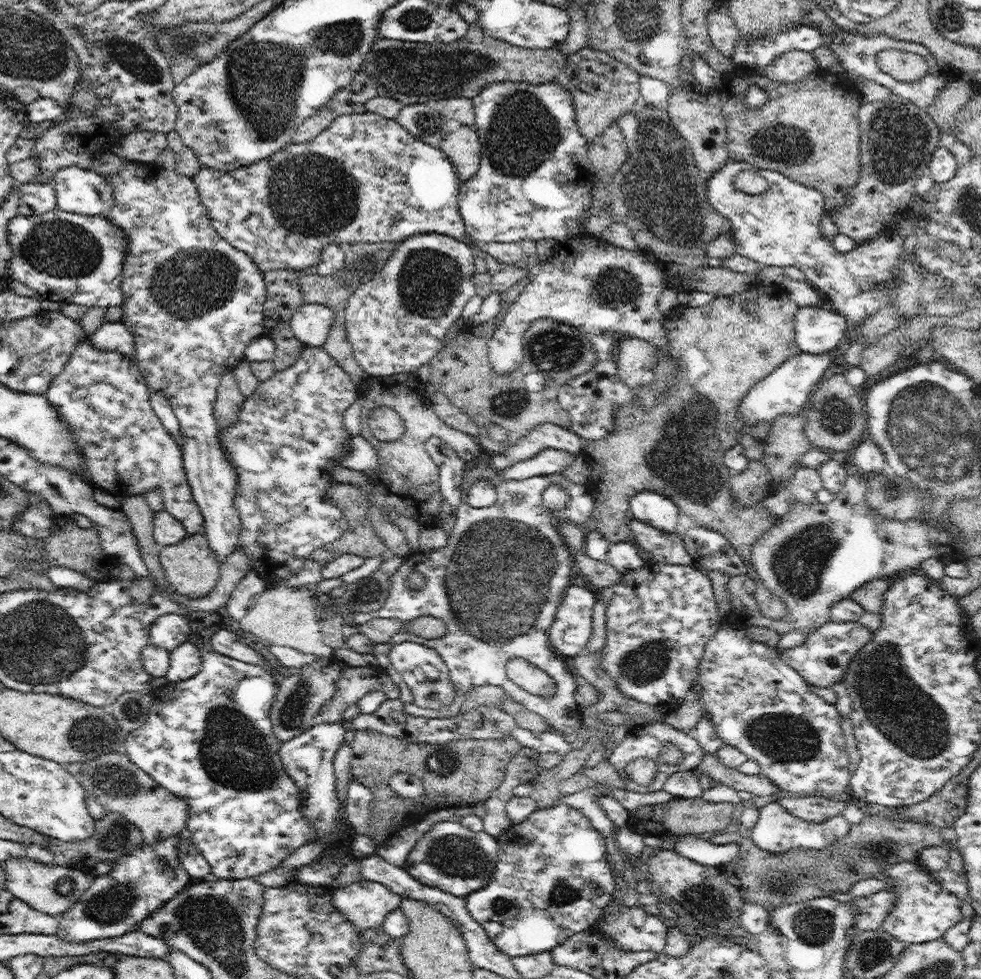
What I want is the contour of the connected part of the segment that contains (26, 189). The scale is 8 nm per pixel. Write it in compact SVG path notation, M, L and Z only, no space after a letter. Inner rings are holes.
M28 181L22 183L18 214L22 216L41 215L57 207L53 183Z

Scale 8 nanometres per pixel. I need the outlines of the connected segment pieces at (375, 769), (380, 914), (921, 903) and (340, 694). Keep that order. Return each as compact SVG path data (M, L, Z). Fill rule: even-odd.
M366 729L356 730L350 745L353 748L351 772L354 781L370 788L374 795L369 834L380 834L384 829L419 819L433 809L446 808L448 804L484 803L500 788L506 776L507 764L522 747L514 737L424 744ZM397 772L418 776L424 795L418 799L396 796L389 780Z
M361 879L332 891L332 904L358 933L382 928L389 912L399 908L402 896L398 896L385 884Z
M902 860L888 867L878 876L878 879L886 878L894 880L894 886L887 891L895 894L897 902L882 923L882 929L906 945L943 938L946 930L953 928L963 920L960 912L961 900L942 888L941 884L934 882L930 872L922 868L917 861Z
M344 664L337 680L336 692L325 704L317 721L328 724L343 721L343 712L373 690L385 692L388 699L397 699L401 695L399 686L382 667L350 667Z

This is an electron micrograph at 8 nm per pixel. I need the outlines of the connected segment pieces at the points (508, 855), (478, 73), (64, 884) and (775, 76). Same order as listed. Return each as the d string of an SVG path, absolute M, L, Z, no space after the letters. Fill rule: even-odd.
M560 802L556 806L552 806L552 808L536 810L536 812L529 818L526 818L526 822L522 822L522 824L511 824L510 828L502 833L498 839L501 848L500 856L498 856L498 864L496 864L491 881L486 884L485 887L479 888L475 893L469 894L464 899L466 900L465 905L472 918L486 930L486 934L490 937L490 940L492 940L504 954L515 957L551 951L559 944L567 942L571 936L591 930L594 923L604 914L608 904L613 901L616 880L614 879L615 875L608 867L604 858L607 853L605 838L602 836L602 833L594 829L591 820L588 820L588 817L586 817L582 811Z
M477 23L470 24L467 33L458 40L444 43L411 43L378 37L372 48L366 53L362 68L366 74L372 75L379 86L379 96L389 96L402 105L416 103L438 104L451 96L474 98L487 84L502 81L528 81L539 85L552 82L567 63L567 54L556 49L522 48L504 40L488 36Z
M10 858L1 865L6 877L5 889L8 892L32 908L55 917L73 907L96 877L94 872L85 873L73 868L62 868L57 864L42 864L28 858Z
M794 49L777 56L761 72L773 83L796 83L817 68L812 52Z

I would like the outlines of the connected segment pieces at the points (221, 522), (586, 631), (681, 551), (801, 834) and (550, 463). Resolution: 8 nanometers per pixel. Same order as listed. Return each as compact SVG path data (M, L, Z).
M130 160L125 164L124 169L105 177L109 185L112 186L114 195L114 206L106 217L112 220L113 224L119 226L128 239L121 280L121 289L124 295L124 302L121 305L124 312L122 322L126 329L132 333L132 337L134 337L136 342L137 366L140 373L145 377L147 387L156 392L161 392L168 399L174 414L178 417L182 429L179 445L183 453L183 467L191 486L194 502L196 502L200 512L203 514L202 530L205 531L210 546L213 548L220 564L222 564L230 553L237 550L241 520L237 508L234 508L234 497L237 495L237 474L233 464L224 455L224 451L222 451L222 441L220 441L219 428L217 420L213 415L213 408L222 376L229 371L232 372L242 360L245 360L246 348L248 348L250 342L262 335L264 304L267 300L265 276L259 270L258 265L244 251L234 248L216 232L215 228L211 225L209 212L199 195L199 188L194 184L192 177L184 176L175 171L175 169L163 169L156 162L147 163Z
M571 586L556 607L553 623L548 629L552 648L568 660L587 647L593 631L593 608L596 594L582 586Z
M634 517L629 520L629 527L635 541L649 554L652 563L684 566L692 564L693 558L688 554L682 536L677 533L664 532Z
M778 801L767 803L766 806L759 809L759 812L758 822L750 830L750 839L756 847L770 852L770 854L786 854L796 848L811 851L830 848L832 844L836 844L837 840L846 836L851 826L842 815L837 815L822 823L801 820L786 811Z
M546 448L536 457L510 465L508 468L501 470L499 474L506 480L519 481L532 478L532 476L558 473L568 468L573 463L574 457L576 456L564 450Z

